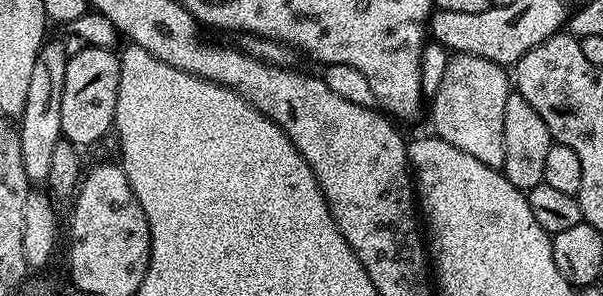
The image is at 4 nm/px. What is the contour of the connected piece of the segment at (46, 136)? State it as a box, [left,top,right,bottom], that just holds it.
[17,39,68,181]

